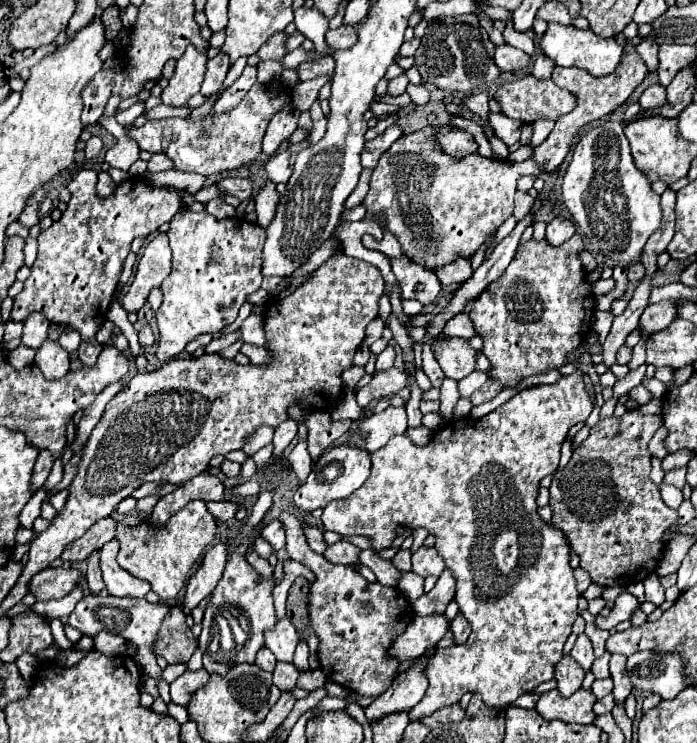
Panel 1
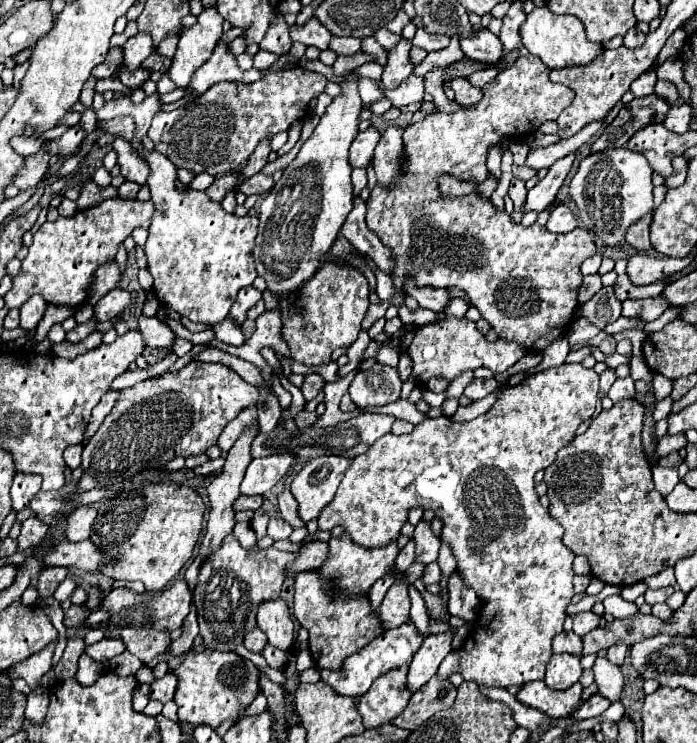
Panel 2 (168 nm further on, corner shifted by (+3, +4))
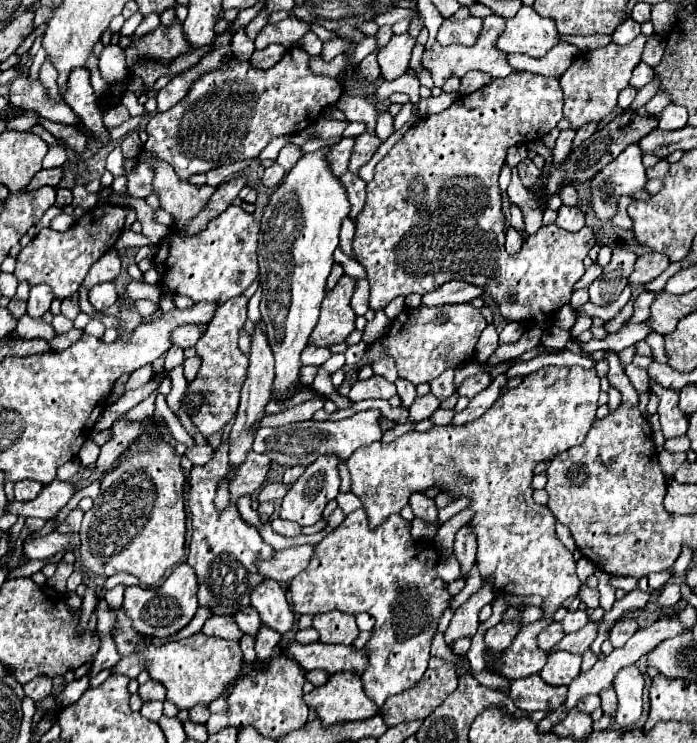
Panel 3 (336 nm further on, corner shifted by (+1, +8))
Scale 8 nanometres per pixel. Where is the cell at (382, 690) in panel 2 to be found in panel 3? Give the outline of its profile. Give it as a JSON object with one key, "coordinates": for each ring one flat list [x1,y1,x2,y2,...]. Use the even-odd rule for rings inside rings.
{"coordinates":[[359,508,347,514,345,522,335,532,331,532,321,544,315,546,309,566,289,582,291,602,297,614,319,614,339,610,353,616,359,612,367,612,375,618,373,634,365,646,367,668,361,680,365,694,377,706,383,706,389,696,415,686,415,682,419,682,419,678,423,678,423,672,427,670,431,640,437,634,441,614,449,608,453,598,447,590,447,584,437,576,437,564,439,554,435,544,431,540,415,540,411,536,411,522,403,520,401,514,391,514,383,524,371,528,367,512]]}

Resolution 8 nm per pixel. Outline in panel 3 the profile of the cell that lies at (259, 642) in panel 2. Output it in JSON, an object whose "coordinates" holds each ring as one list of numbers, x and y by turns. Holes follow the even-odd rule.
{"coordinates":[[253,606,237,612,237,614,235,614,235,622,237,622,237,626,241,628,241,632,245,632,245,634,249,634,249,636,255,636,255,630,259,630,259,626,261,626,259,614,257,614,257,610,255,610]]}

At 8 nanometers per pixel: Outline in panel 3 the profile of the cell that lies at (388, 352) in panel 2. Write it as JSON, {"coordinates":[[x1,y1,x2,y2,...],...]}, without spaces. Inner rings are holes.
{"coordinates":[[381,358,381,360,377,360,375,364,373,364,373,372,375,372,375,376,383,376,387,382,395,382,395,374,397,374,397,368,395,368,395,364,391,362,391,358]]}

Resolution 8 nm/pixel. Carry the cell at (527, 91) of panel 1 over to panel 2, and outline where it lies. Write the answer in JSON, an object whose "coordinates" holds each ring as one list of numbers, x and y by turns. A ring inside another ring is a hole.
{"coordinates":[[519,56,511,66,507,66,505,70,501,70,497,74,497,78,489,84,483,86,483,100,479,104,475,104,473,108,465,110,461,108,459,112,453,112,453,114,443,114,443,112,437,112,437,114,429,114,425,116,423,120,411,124,405,128,403,136,405,136,405,150,407,150,407,162,405,162,405,176,403,178,397,178,397,182,393,184,393,188,381,188,379,184,373,188,371,196,369,196,369,206,367,206,367,226,371,226,371,230,375,230,379,234,379,238,393,248,393,256,395,256,395,262,397,262,397,274,393,274,393,282,395,282,395,288,401,290,401,274,411,274,417,282,417,286,433,286,433,288,441,288,441,274,453,274,451,282,453,286,465,290,465,294,469,296,469,302,471,306,475,306,479,312,481,312,481,318,485,318,489,324,491,324,491,330,497,332,499,338,507,340,507,342,517,342,525,348,535,348,539,350,539,344,541,340,547,340,547,344,551,344,557,336,565,334,565,330,571,326,573,318,575,318,575,312,577,312,577,306,579,306,579,300,577,300,577,292,579,292,579,286,583,282,583,274,581,274,581,262,589,256,593,256,597,252,595,248,595,242,593,238,587,234,587,230,583,228,575,228,571,230,569,234,551,234,547,228,539,226,539,224,533,224,529,228,521,226,521,224,513,224,509,214,505,212,495,212,493,210,493,204,491,202,481,202,481,198,477,196,471,196,471,198,441,198,439,190,437,190,437,176,443,174,443,172,449,172,461,180,465,178,473,178,475,182,483,182,487,178,487,166,485,166,485,158,487,158,487,148,489,146,497,146,499,140,503,136,525,136,525,134,531,134,535,132,545,120,555,120,563,110,565,106,569,106,573,102,573,96,575,92,569,90,567,86,561,86,561,84,555,84,549,80,547,76,549,68,537,58,537,56]]}

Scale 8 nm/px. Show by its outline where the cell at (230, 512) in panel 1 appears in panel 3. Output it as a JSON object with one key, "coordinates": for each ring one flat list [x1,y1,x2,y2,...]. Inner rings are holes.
{"coordinates":[[267,484,261,492,259,492,259,496,257,496,257,500,259,502,265,502,265,500,281,500,287,492,289,492,289,484,285,486,285,484]]}

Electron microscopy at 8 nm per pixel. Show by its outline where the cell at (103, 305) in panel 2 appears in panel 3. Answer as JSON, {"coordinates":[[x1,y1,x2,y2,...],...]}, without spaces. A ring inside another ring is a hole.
{"coordinates":[[105,282,105,284,97,284,89,290,89,302,95,310,105,310,109,306,113,306,117,302,117,292,115,292,115,284,113,282]]}

